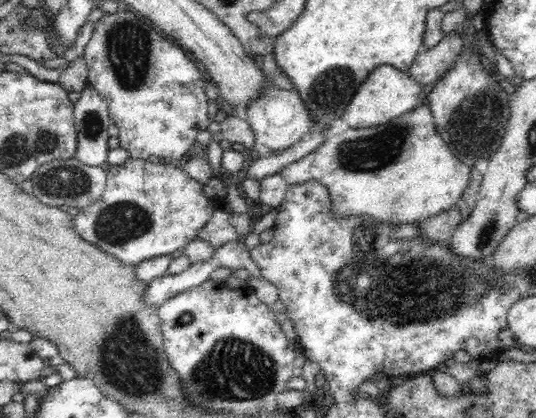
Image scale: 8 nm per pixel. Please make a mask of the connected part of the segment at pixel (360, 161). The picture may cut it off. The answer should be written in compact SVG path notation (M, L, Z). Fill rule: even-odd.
M423 100L421 105L418 105L415 109L409 110L408 113L402 113L400 117L393 118L392 121L381 122L380 125L374 126L361 126L360 128L352 129L351 127L339 134L332 134L329 140L326 140L320 147L318 147L313 153L306 155L299 161L290 163L290 165L284 166L281 169L280 174L284 178L284 181L291 185L302 185L307 181L319 181L322 185L326 185L330 189L331 201L334 204L334 212L340 214L340 216L349 216L350 214L367 214L368 217L374 217L376 221L386 222L414 222L418 221L422 223L424 219L438 215L442 211L452 208L456 201L460 199L460 196L467 189L467 185L470 183L472 177L472 167L469 163L464 163L463 159L459 159L453 151L448 150L448 147L444 143L442 134L439 133L437 126L435 125L435 118L432 117L431 109L427 100Z

